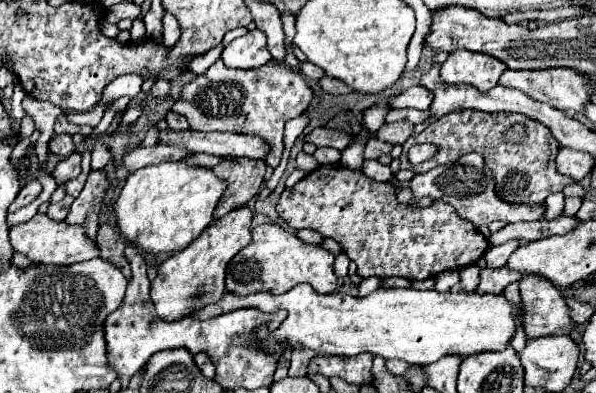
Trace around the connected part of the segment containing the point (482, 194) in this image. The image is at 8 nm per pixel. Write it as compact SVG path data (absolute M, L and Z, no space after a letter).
M467 153L463 155L459 161L447 163L447 165L439 165L427 173L415 175L409 181L409 189L413 193L413 203L419 201L421 197L431 197L433 201L445 201L449 205L455 207L457 215L471 221L475 227L481 225L489 225L491 221L535 221L535 219L543 219L543 205L537 207L529 207L529 205L511 205L501 201L495 195L495 181L491 177L491 171L485 167L483 157L479 153Z

